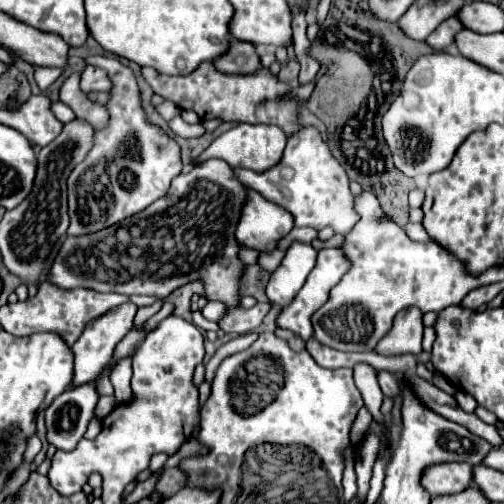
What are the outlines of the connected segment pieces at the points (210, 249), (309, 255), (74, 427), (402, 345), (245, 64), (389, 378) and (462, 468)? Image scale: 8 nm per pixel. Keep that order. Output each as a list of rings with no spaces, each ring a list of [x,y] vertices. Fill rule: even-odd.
[[[207,160],[197,166],[183,166],[181,174],[173,180],[171,190],[165,198],[153,202],[143,212],[109,226],[101,232],[89,234],[89,236],[67,236],[47,278],[51,278],[53,284],[59,288],[91,288],[97,292],[119,292],[119,294],[151,294],[157,298],[167,298],[175,288],[183,286],[185,282],[201,278],[207,288],[207,300],[221,300],[227,304],[227,314],[219,322],[219,328],[223,332],[233,334],[247,334],[253,332],[267,312],[271,310],[271,304],[253,307],[249,309],[239,308],[239,296],[237,296],[237,278],[243,272],[243,264],[237,260],[237,240],[235,240],[235,224],[239,220],[239,210],[245,200],[245,186],[241,186],[229,168],[229,164],[223,164],[223,160]]]
[[[297,240],[291,242],[283,262],[271,274],[269,284],[265,288],[269,302],[287,308],[287,304],[295,298],[299,288],[305,284],[305,278],[315,266],[315,260],[317,260],[317,250],[311,244]]]
[[[97,376],[91,384],[65,390],[45,410],[45,438],[57,450],[73,450],[83,438],[99,402],[99,392],[95,392],[95,384],[99,384],[99,380],[101,376]]]
[[[405,308],[395,316],[395,324],[383,340],[375,346],[373,352],[383,356],[395,356],[395,354],[419,354],[421,352],[421,338],[423,338],[423,312],[419,308]]]
[[[233,40],[231,50],[225,56],[215,60],[215,68],[223,74],[245,76],[245,74],[257,72],[261,68],[261,60],[259,60],[259,54],[253,44]]]
[[[379,370],[379,372],[377,372],[377,382],[379,382],[381,390],[385,392],[385,396],[395,396],[395,394],[399,394],[399,386],[395,384],[397,380],[395,380],[395,376],[393,376],[391,372]]]
[[[451,462],[451,464],[437,464],[425,470],[423,486],[431,492],[431,496],[445,496],[445,494],[459,494],[473,484],[471,480],[473,466],[465,462]]]

